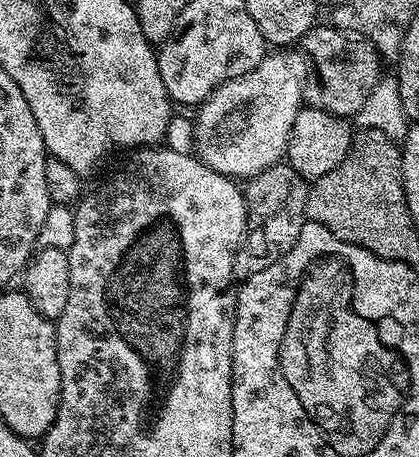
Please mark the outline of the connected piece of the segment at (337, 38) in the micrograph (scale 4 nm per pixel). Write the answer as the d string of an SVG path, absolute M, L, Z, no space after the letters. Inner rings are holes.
M325 27L311 28L300 41L300 48L310 55L310 64L314 67L302 85L302 99L309 107L319 108L333 116L357 117L368 94L372 94L378 81L383 79L384 61L369 40L357 34L347 34L341 28Z

